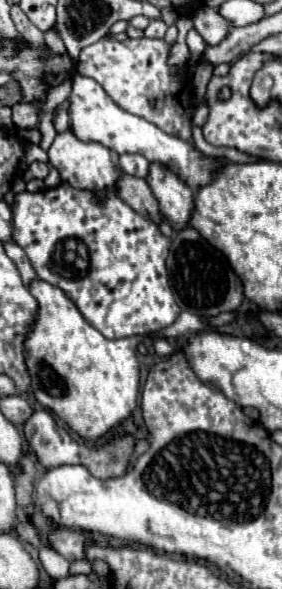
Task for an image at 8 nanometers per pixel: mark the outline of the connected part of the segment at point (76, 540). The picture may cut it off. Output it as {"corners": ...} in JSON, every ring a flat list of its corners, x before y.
{"corners":[[57,529,51,537,51,547,63,555,67,561,75,561,75,559,83,559,85,557,85,543,83,543,83,535,81,531,75,529]]}

